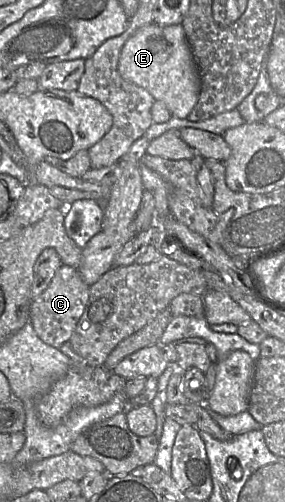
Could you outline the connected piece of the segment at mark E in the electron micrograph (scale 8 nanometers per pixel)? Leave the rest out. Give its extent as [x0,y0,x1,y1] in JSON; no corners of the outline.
[118,22,201,119]

